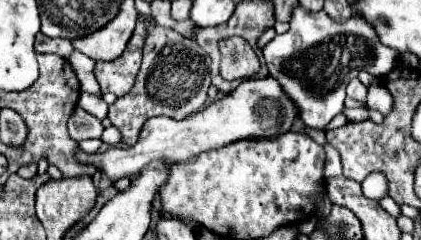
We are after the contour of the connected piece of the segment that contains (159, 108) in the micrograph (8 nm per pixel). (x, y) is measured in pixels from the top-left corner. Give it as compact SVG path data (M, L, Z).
M139 16L139 20L145 22L147 26L147 40L145 40L145 48L143 48L143 62L141 62L141 68L139 68L139 74L137 74L137 80L135 80L135 86L131 88L129 94L117 98L115 104L109 106L109 120L115 128L119 128L121 132L121 142L125 146L133 146L139 138L139 132L143 128L143 124L153 118L153 116L169 116L173 120L181 120L181 118L187 118L195 112L199 112L205 102L207 102L207 88L211 84L211 78L209 78L209 66L211 66L211 58L197 46L197 42L189 40L189 38L183 38L179 36L175 30L171 28L161 28L161 26L153 26L149 20L145 20L143 16Z

